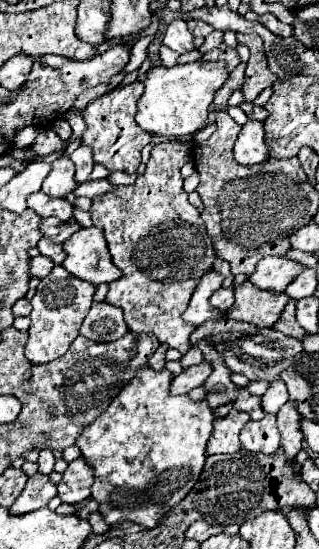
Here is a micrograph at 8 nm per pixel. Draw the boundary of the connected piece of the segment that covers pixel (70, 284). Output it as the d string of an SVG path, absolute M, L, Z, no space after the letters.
M54 266L54 270L40 280L36 288L36 296L32 298L32 324L30 324L30 338L26 344L26 356L34 364L46 364L56 358L60 358L72 340L80 334L82 320L86 318L86 312L92 306L96 286L88 284L84 280L78 280L70 272L66 272L62 266Z

